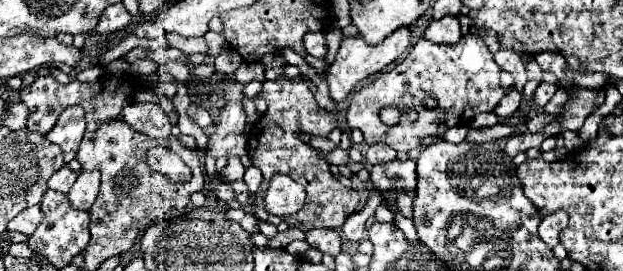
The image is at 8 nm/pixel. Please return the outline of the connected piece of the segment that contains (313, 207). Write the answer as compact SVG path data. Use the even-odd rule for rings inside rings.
M265 81L263 97L267 101L267 111L261 115L261 119L257 123L253 123L253 127L249 131L247 136L248 155L253 165L257 165L259 169L263 167L261 172L265 181L269 181L273 175L279 173L288 175L297 183L305 185L307 201L301 211L297 211L295 215L289 215L285 219L271 215L265 211L265 205L261 205L263 204L262 193L267 190L267 187L261 185L261 189L256 194L255 215L261 221L269 221L275 225L281 221L289 221L291 225L299 227L301 231L309 231L315 227L339 229L343 225L345 217L357 209L359 195L333 179L333 175L329 171L329 163L321 157L319 149L301 141L301 133L315 135L315 137L327 137L337 125L335 115L321 109L317 105L313 93L297 81Z

